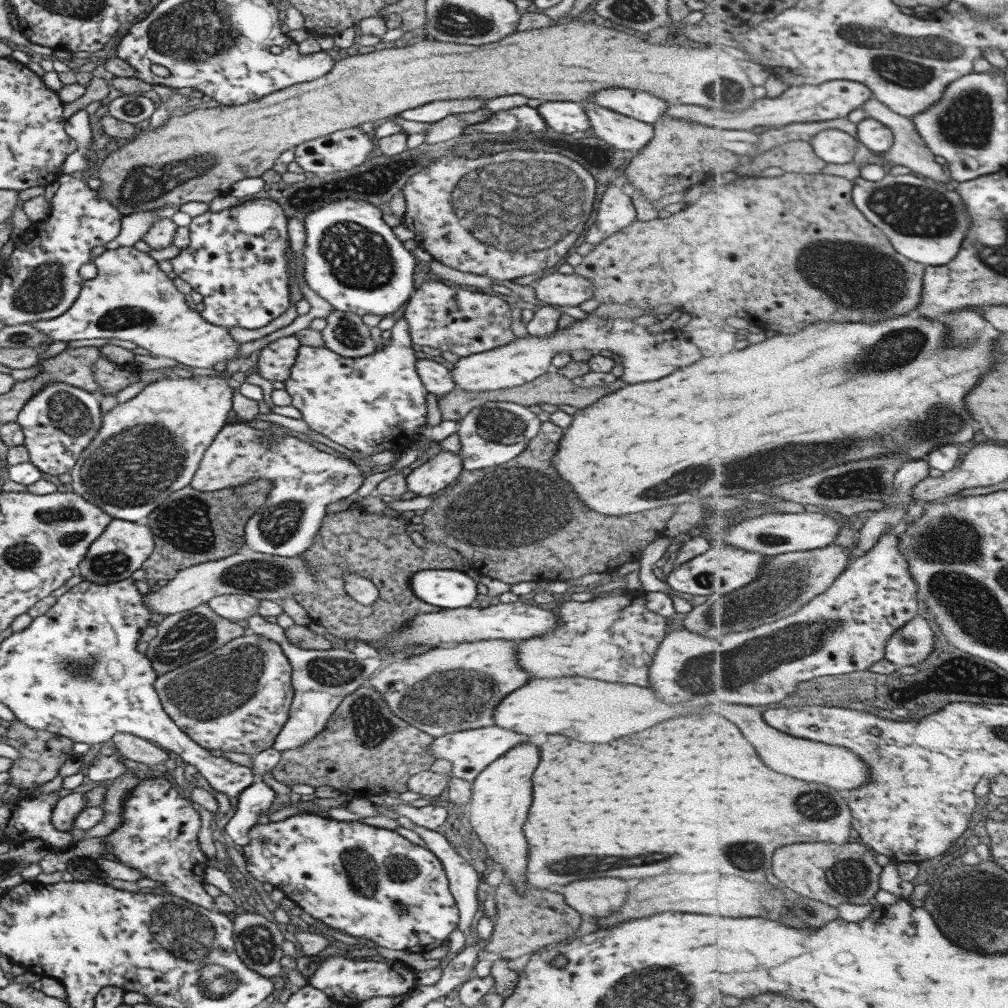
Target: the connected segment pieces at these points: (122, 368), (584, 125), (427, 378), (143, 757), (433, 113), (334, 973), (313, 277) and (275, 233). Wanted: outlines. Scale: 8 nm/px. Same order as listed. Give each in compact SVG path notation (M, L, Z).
M106 358L95 362L93 375L95 381L100 385L101 395L117 394L126 386L140 380L141 371L133 364L118 364L108 361Z
M543 101L535 108L545 120L548 128L564 134L572 134L576 130L588 132L592 130L590 121L578 102Z
M425 358L418 359L415 365L427 392L436 394L438 399L456 388L451 371L441 363Z
M118 733L112 741L124 759L148 764L156 770L162 770L164 761L168 758L164 750L156 748L152 742L138 738L134 734Z
M463 98L462 100L440 100L428 102L422 106L405 110L398 116L404 120L414 122L438 122L451 114L474 112L474 110L484 109L482 105L484 98Z
M332 954L321 960L308 984L324 991L331 1000L342 1005L358 1005L375 996L401 996L411 992L417 985L416 973L398 962L362 962L344 958L346 954Z
M340 200L322 206L320 210L308 213L304 218L306 245L304 257L304 279L308 286L327 300L335 310L351 312L362 317L364 314L378 314L386 317L402 308L415 292L414 270L418 261L412 252L404 247L394 235L393 228L384 222L383 210L362 200Z
M245 199L239 205L233 208L226 208L221 212L206 212L201 216L192 218L190 226L190 245L186 248L181 248L180 254L176 258L172 258L173 277L181 278L192 286L193 290L200 292L203 296L204 310L201 315L206 319L206 322L214 324L215 326L222 326L222 328L244 328L244 329L260 329L270 324L272 320L278 318L281 314L284 314L290 306L290 287L288 273L288 259L286 259L286 249L290 247L290 237L288 237L288 218L284 214L284 210L278 205L278 203L269 200L252 200Z

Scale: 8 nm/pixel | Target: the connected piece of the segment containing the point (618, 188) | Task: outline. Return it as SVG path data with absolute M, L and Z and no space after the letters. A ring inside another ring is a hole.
M622 182L609 184L596 214L596 222L586 232L586 243L598 245L637 220L630 191Z

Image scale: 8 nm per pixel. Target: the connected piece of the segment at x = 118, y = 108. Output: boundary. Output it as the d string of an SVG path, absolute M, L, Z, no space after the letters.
M127 94L110 102L108 114L122 122L143 126L155 111L156 103L147 95Z

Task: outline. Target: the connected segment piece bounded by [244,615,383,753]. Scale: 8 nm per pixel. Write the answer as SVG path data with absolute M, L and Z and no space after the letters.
M250 615L244 625L249 633L259 634L277 642L283 648L292 667L291 682L294 698L290 716L272 746L280 753L292 748L300 748L302 744L316 738L322 730L325 730L325 726L331 721L332 714L344 698L362 687L375 670L383 667L382 659L373 657L356 659L356 655L348 649L304 650L287 638L286 630L278 623L270 623L261 615Z

